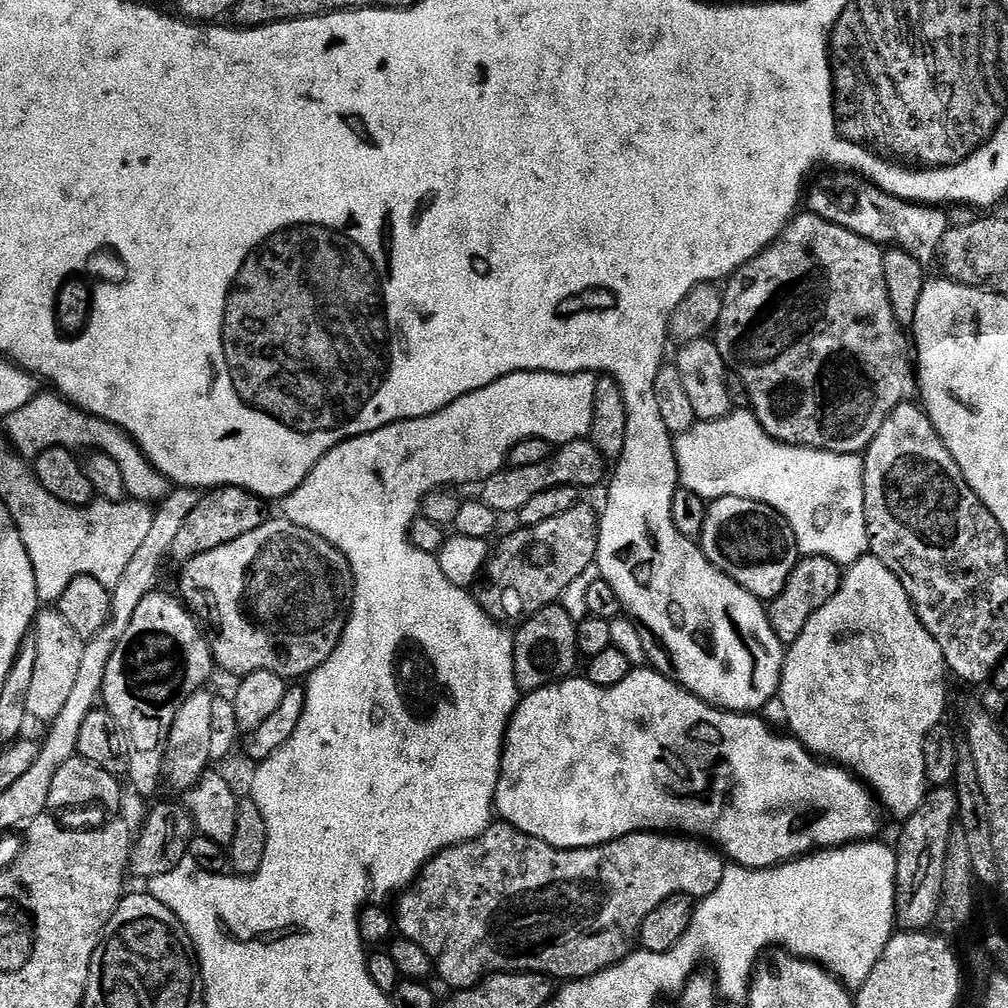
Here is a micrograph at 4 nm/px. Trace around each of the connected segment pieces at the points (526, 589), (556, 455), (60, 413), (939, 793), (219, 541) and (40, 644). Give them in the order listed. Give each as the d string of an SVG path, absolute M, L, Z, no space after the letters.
M581 502L574 510L550 518L550 522L538 522L533 528L521 527L520 532L501 542L492 560L492 588L484 588L478 595L479 606L493 620L520 622L538 610L549 608L575 580L585 575L588 567L595 565L600 521L586 504Z
M569 440L567 443L561 443L547 460L517 468L505 466L493 476L487 476L479 485L478 499L497 514L519 514L526 502L530 502L545 490L554 490L554 486L577 487L581 490L594 487L600 479L605 479L604 467L605 461L584 440Z
M55 393L38 394L26 406L4 420L6 438L11 447L26 460L34 460L46 449L62 447L73 452L90 450L111 458L122 473L125 493L144 503L158 504L170 493L170 482L148 460L132 439L120 428L76 408Z
M936 786L924 797L922 806L905 819L905 824L898 842L896 842L896 883L897 892L906 898L908 890L920 885L921 878L931 872L941 873L946 862L946 850L952 837L952 830L957 823L956 789L952 786Z
M214 488L201 495L198 506L194 507L182 530L175 536L170 551L171 559L177 562L193 560L198 554L206 554L206 550L214 550L217 546L226 546L226 542L234 542L234 538L242 538L242 534L250 534L250 530L258 530L266 519L265 501L261 497L245 491L244 488Z
M41 610L36 613L34 621L34 647L36 661L30 678L30 686L26 694L27 715L36 720L51 722L62 714L62 706L70 699L70 689L78 679L78 662L82 651L82 642L71 628L64 622L57 611Z

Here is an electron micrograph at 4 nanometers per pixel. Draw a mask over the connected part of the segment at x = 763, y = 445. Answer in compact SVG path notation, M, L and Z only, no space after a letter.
M733 410L722 420L702 420L696 423L689 432L681 432L675 437L674 447L676 449L676 466L680 474L680 483L683 491L693 492L699 496L701 501L711 502L718 498L742 498L753 500L759 504L766 505L772 509L781 520L784 521L795 545L796 551L801 557L818 556L825 560L833 560L836 564L847 566L860 559L869 551L868 547L868 523L866 522L866 510L864 509L864 457L851 452L845 456L839 456L837 452L822 452L817 448L797 448L793 444L781 444L779 440L768 436L762 426L757 422L756 416L750 410Z

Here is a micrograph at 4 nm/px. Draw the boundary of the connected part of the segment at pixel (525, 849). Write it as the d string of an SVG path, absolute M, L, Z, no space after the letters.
M496 822L476 840L467 840L465 844L455 844L452 848L442 850L416 875L412 883L399 893L395 901L397 904L396 908L394 907L394 924L399 935L410 942L418 942L418 946L426 950L432 960L435 975L440 975L449 984L449 989L472 988L479 980L493 976L496 972L542 972L556 982L571 982L598 974L614 966L619 960L625 960L629 952L633 951L642 922L646 914L650 914L650 910L658 910L658 906L662 906L662 902L666 902L666 898L671 896L703 898L714 894L714 890L718 890L722 882L726 867L725 857L715 847L696 838L677 838L675 835L659 832L635 832L593 848L552 848L546 842L535 840L533 836L523 837L519 841L519 848L512 841L512 836L514 837L514 830L509 824Z

